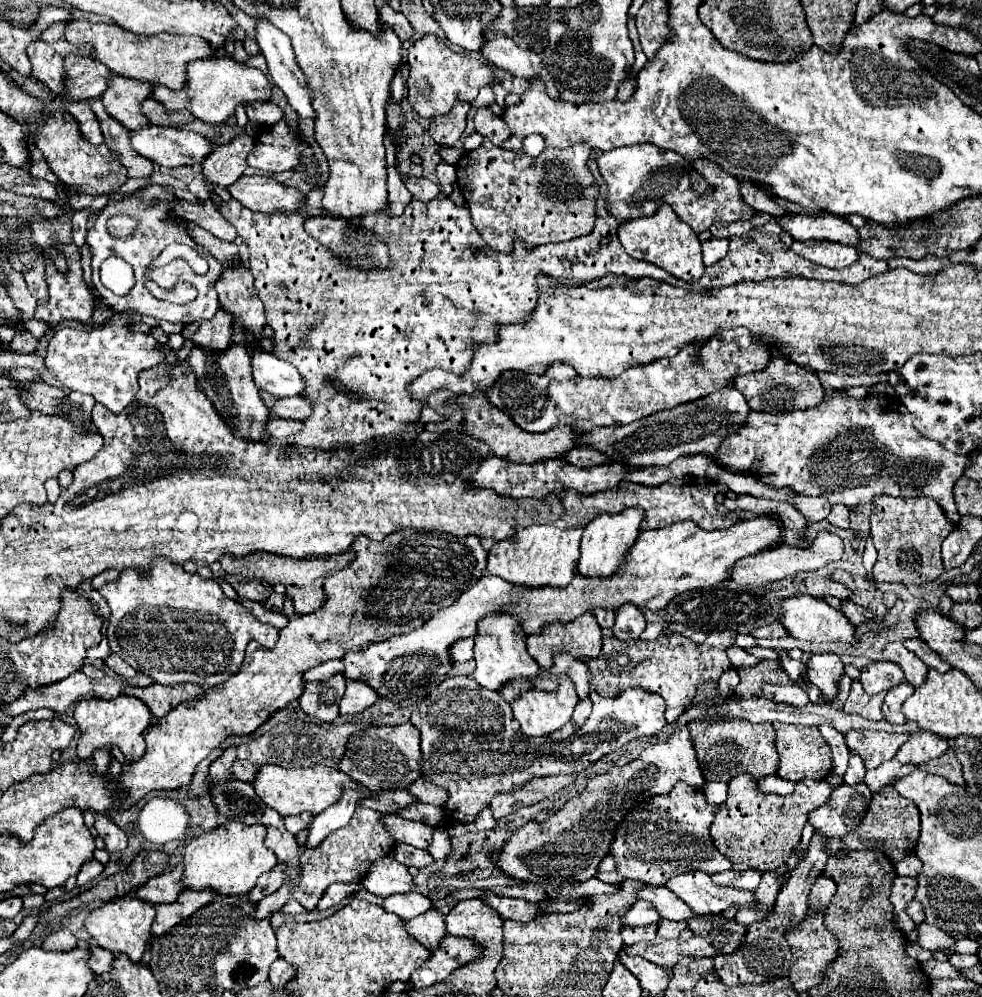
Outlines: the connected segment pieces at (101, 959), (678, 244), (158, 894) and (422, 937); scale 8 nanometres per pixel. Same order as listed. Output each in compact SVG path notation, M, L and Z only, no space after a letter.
M89 945L89 949L91 949L91 961L89 961L89 965L91 965L91 971L93 973L103 973L103 971L109 971L111 969L111 961L113 961L113 953L107 953L107 949L103 949L103 947L99 947L99 945Z
M661 205L651 217L639 217L635 221L621 223L617 233L621 245L633 259L655 263L687 283L695 283L703 275L705 265L701 261L701 243L697 239L697 233L691 231L683 221L679 221L669 205Z
M173 867L167 873L161 873L157 877L151 877L145 885L141 885L135 895L147 903L173 903L177 899L177 895L183 891L183 883L181 883L181 875L183 875L183 867Z
M429 909L427 913L407 920L407 929L417 941L435 951L439 949L439 941L447 935L445 915L439 909Z

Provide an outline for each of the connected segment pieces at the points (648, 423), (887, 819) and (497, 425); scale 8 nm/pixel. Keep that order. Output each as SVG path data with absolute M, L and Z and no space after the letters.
M729 385L727 389L721 389L713 393L711 397L691 401L677 405L675 409L659 411L651 417L633 421L631 425L611 425L611 427L599 427L591 433L583 435L581 445L589 443L595 449L603 451L613 461L625 461L633 467L651 467L651 465L669 465L681 455L707 455L711 459L715 457L715 449L719 449L719 441L727 437L727 433L735 433L735 429L743 427L743 421L747 421L747 401L745 397Z
M879 789L879 793L873 793L871 805L861 821L859 827L853 829L853 833L847 833L843 837L843 843L849 851L857 849L873 849L873 851L887 851L887 849L899 849L911 853L919 839L919 809L903 797L895 797L895 789Z
M475 391L471 395L459 395L453 399L455 403L463 405L465 411L465 433L469 433L475 439L483 439L489 443L491 451L497 457L505 457L515 463L537 463L537 461L547 461L547 459L561 459L565 457L571 449L579 447L579 437L581 433L571 429L571 427L555 427L545 433L529 433L519 429L503 411L499 411L495 405L487 401L487 395L483 391Z

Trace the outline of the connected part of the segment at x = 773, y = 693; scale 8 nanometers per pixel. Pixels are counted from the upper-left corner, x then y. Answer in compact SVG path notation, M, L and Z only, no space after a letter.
M767 685L765 687L765 695L767 699L775 699L779 703L789 703L789 705L809 705L809 695L793 685L793 687L773 687L773 685Z

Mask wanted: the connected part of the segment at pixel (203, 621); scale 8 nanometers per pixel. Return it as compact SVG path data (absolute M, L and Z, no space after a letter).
M159 557L159 561L151 561L151 569L147 573L121 573L117 581L111 581L99 589L99 593L107 599L111 607L109 619L109 645L111 651L117 653L125 663L135 667L141 673L151 675L153 669L175 673L175 671L203 671L209 677L209 687L227 681L239 673L239 665L243 665L245 647L251 639L259 641L263 647L273 647L279 639L279 629L255 619L239 601L233 601L223 595L221 587L213 579L201 579L197 573L187 573L181 565L171 565L167 557Z

